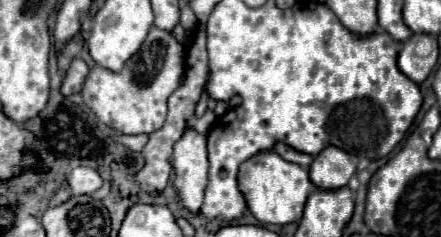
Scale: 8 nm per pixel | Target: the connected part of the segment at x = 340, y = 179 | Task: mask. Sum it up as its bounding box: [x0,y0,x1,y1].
[309,148,357,190]

